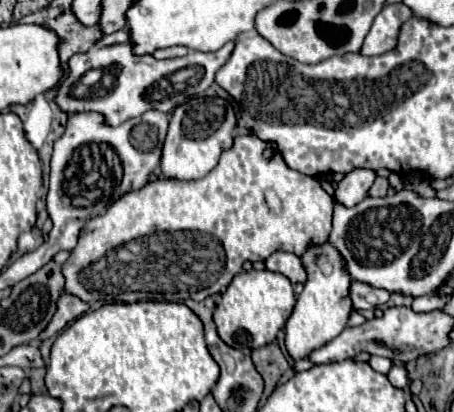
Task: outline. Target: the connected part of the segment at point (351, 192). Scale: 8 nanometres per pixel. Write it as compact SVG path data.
M353 170L351 174L345 174L345 178L337 184L333 200L345 208L355 206L367 196L367 190L371 188L373 180L375 180L373 170Z

